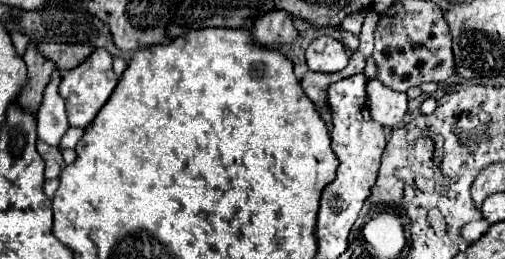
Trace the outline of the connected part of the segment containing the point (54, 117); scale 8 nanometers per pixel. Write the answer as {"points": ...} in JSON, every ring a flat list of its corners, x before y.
{"points":[[55,69,47,89,43,91,43,101,37,111,37,135,47,145,59,145,61,137,69,129,65,115,65,101,57,91,59,83,61,83,61,73,59,69]]}

